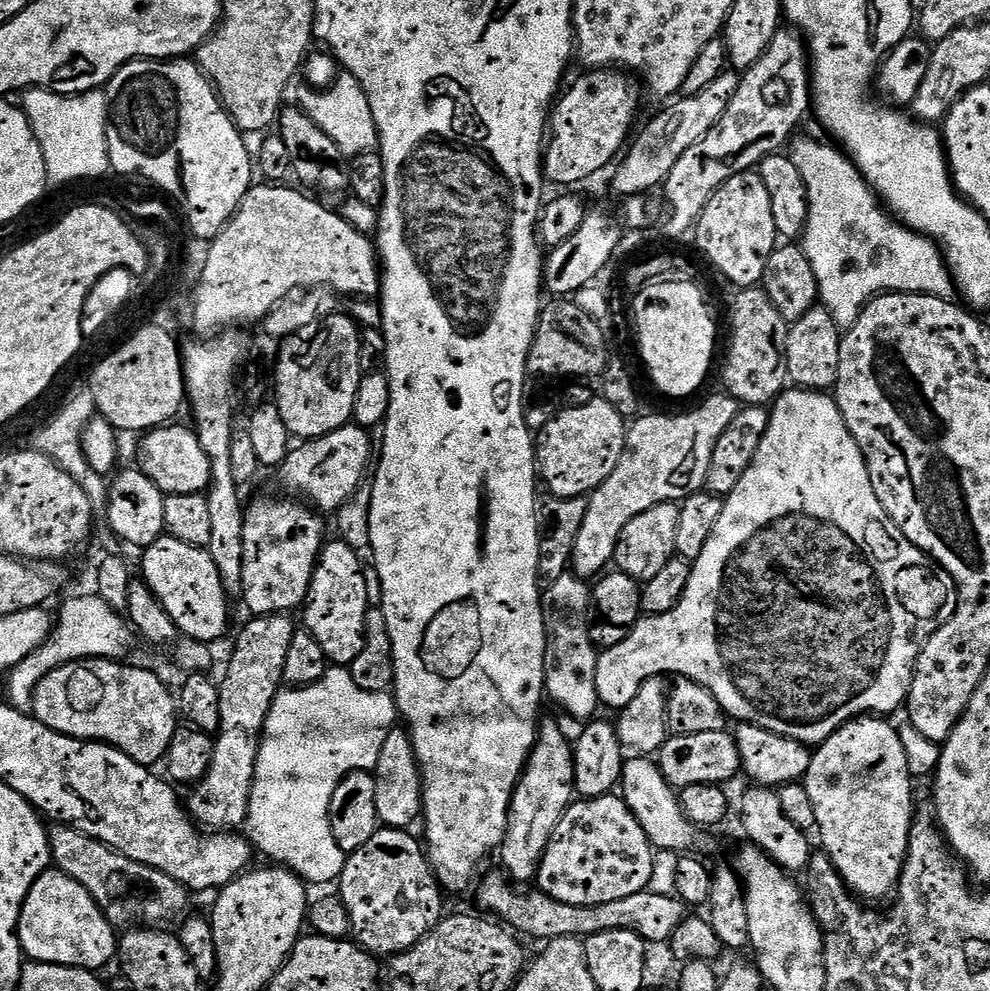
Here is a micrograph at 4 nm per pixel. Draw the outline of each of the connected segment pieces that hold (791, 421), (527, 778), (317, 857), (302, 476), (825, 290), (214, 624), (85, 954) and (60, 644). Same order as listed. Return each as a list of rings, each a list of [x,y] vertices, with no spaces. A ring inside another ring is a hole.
[[[792,386],[781,392],[771,405],[766,434],[758,446],[758,452],[754,454],[746,474],[742,474],[742,482],[738,482],[738,486],[734,486],[732,493],[724,500],[724,509],[710,534],[710,542],[706,542],[702,554],[698,554],[692,564],[690,582],[686,582],[686,590],[678,606],[666,614],[644,616],[637,620],[636,625],[629,628],[626,638],[618,642],[618,646],[610,646],[599,653],[597,698],[604,708],[621,710],[633,701],[639,688],[648,679],[659,677],[664,672],[673,672],[673,677],[693,680],[710,690],[710,694],[714,694],[720,703],[720,709],[731,719],[733,716],[733,721],[753,724],[794,742],[819,746],[823,740],[830,738],[830,734],[857,716],[888,714],[884,712],[892,712],[907,701],[922,641],[930,639],[941,623],[951,618],[957,599],[952,575],[938,570],[922,549],[911,544],[888,517],[882,502],[878,502],[878,494],[874,494],[862,450],[858,442],[854,442],[835,399],[820,390]]]
[[[541,719],[536,744],[533,745],[524,764],[524,772],[512,791],[508,825],[498,849],[499,867],[517,885],[524,886],[527,880],[537,879],[544,850],[550,842],[550,834],[554,834],[554,826],[558,826],[562,814],[566,814],[566,810],[574,803],[576,779],[572,750],[573,745],[564,737],[563,730],[552,720]]]
[[[344,666],[329,667],[324,676],[313,684],[288,686],[277,692],[268,717],[264,719],[256,758],[256,776],[248,798],[246,829],[251,843],[272,859],[269,861],[295,872],[309,885],[339,881],[346,854],[338,842],[334,842],[334,834],[330,830],[330,798],[344,776],[375,769],[378,754],[382,754],[382,742],[386,742],[386,734],[392,732],[397,720],[393,693],[362,690],[362,686],[354,682],[351,671]]]
[[[349,422],[317,440],[303,441],[299,446],[301,448],[293,447],[289,451],[278,469],[281,486],[288,491],[285,493],[307,502],[313,509],[335,514],[355,491],[361,489],[368,458],[374,454],[369,429]]]
[[[797,135],[791,141],[790,155],[794,166],[798,168],[798,174],[802,174],[802,182],[805,183],[806,194],[808,195],[808,221],[804,227],[802,247],[806,258],[810,262],[810,266],[814,268],[814,278],[820,284],[819,303],[832,315],[836,325],[842,330],[852,328],[854,322],[858,322],[864,307],[872,301],[873,296],[886,292],[917,292],[923,296],[937,296],[943,300],[952,300],[957,295],[957,290],[952,282],[952,274],[948,270],[948,265],[944,263],[944,257],[941,256],[939,248],[927,236],[921,236],[919,232],[911,232],[909,228],[905,228],[899,220],[893,218],[885,211],[876,193],[872,191],[872,187],[864,181],[864,176],[861,175],[856,165],[844,155],[843,151],[837,150],[831,143],[828,143],[829,145],[819,144],[818,141],[811,140],[808,136],[799,136]]]
[[[165,534],[143,549],[142,556],[142,580],[176,624],[178,632],[187,639],[201,642],[222,639],[228,628],[230,593],[222,582],[218,566],[214,566],[211,554]]]
[[[59,870],[44,872],[32,884],[28,897],[20,907],[20,950],[29,961],[38,964],[61,964],[67,968],[100,970],[118,956],[118,932],[104,916],[104,911],[74,878]]]
[[[97,594],[91,596],[76,596],[73,600],[68,600],[60,608],[60,617],[57,615],[54,620],[54,627],[47,642],[38,650],[31,652],[18,666],[13,668],[8,680],[8,696],[12,707],[21,710],[28,710],[32,707],[32,691],[38,686],[42,678],[46,678],[48,672],[53,672],[62,664],[68,664],[72,660],[114,660],[119,661],[132,648],[132,638],[134,639],[134,629],[121,613],[112,611],[112,608],[103,601]]]

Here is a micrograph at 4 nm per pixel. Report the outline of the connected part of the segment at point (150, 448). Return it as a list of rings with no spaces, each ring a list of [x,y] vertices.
[[[177,422],[167,426],[151,429],[143,433],[140,449],[136,456],[140,459],[139,471],[159,486],[161,492],[174,494],[194,494],[204,492],[212,478],[212,467],[206,458],[206,450],[202,450],[202,442],[198,442],[195,431],[191,427],[183,428]]]

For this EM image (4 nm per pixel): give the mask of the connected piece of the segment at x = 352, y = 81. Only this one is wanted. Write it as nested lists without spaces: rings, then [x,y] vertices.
[[[341,71],[329,88],[304,86],[298,104],[307,116],[314,118],[318,130],[322,130],[322,134],[327,134],[330,142],[334,142],[334,146],[338,146],[338,150],[346,158],[373,151],[377,147],[376,123],[370,110],[370,102],[358,78],[354,78],[348,72]]]

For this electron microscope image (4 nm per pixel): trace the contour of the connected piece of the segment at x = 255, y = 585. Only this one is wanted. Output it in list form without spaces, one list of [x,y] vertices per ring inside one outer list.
[[[260,496],[244,509],[240,592],[242,597],[244,596],[245,606],[252,611],[253,617],[288,614],[293,611],[291,608],[299,609],[303,605],[308,599],[308,587],[316,569],[316,562],[320,559],[321,551],[326,543],[325,517],[299,499],[284,499],[288,500],[275,500],[272,496]]]

